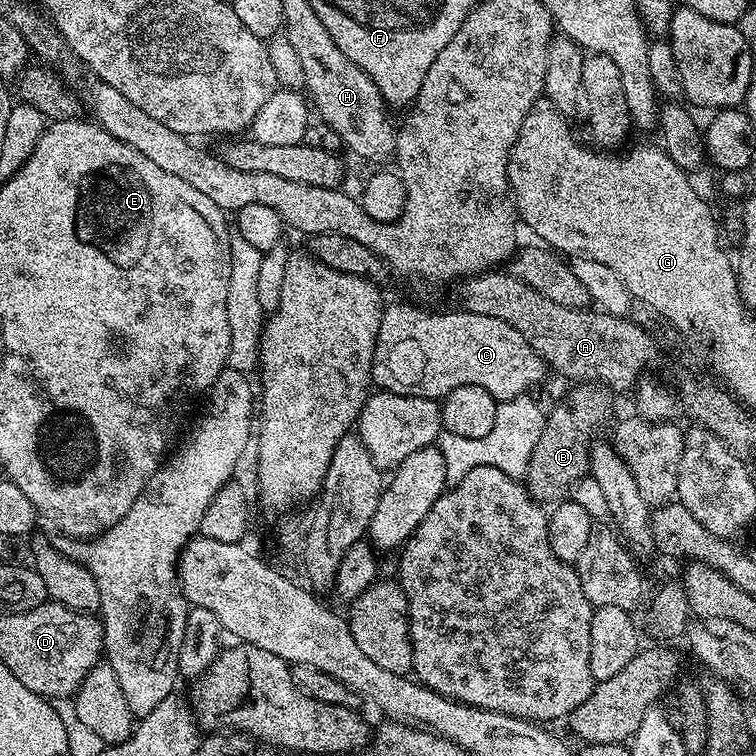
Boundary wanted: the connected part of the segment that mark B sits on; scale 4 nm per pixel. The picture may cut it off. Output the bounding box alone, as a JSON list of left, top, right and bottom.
[526,382,613,502]

